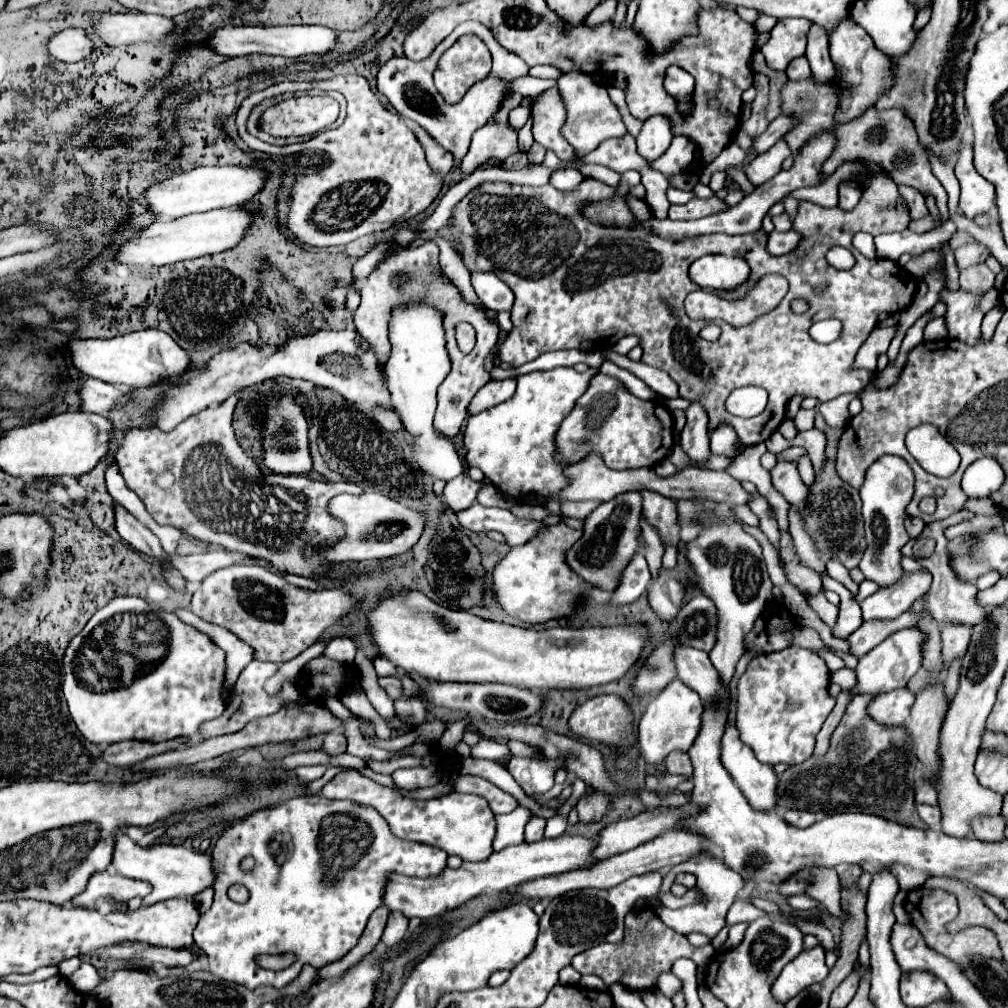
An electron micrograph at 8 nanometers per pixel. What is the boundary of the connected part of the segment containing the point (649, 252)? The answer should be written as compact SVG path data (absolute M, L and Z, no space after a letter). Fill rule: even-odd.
M878 175L878 177L874 177L874 179L868 183L868 189L864 189L860 203L858 203L852 211L840 211L840 207L826 209L826 207L820 207L820 205L810 203L810 201L798 201L797 215L793 222L793 229L798 231L798 233L802 233L802 241L800 241L800 245L798 245L794 251L790 251L788 255L782 255L782 257L772 257L772 255L766 253L766 233L764 233L762 229L756 231L756 233L748 233L748 235L724 235L724 233L714 233L714 235L700 235L700 237L684 239L684 241L680 241L680 243L670 243L670 241L666 241L666 239L662 239L662 237L656 237L656 235L652 235L652 233L644 231L642 227L636 227L636 229L602 227L602 225L594 225L594 223L586 221L586 219L580 215L580 201L586 201L586 199L588 199L588 201L600 201L600 199L608 199L610 195L614 195L614 187L612 187L612 185L606 185L606 183L598 181L598 179L592 179L592 177L586 177L574 191L558 191L558 189L554 189L552 185L544 185L544 187L540 187L540 189L536 189L536 187L514 187L514 185L508 185L508 183L486 183L486 185L482 185L482 187L478 189L478 193L468 193L468 195L456 205L454 219L456 219L456 225L458 225L460 231L462 231L462 253L460 253L460 255L462 255L464 263L466 263L466 267L468 267L470 271L490 271L490 273L496 273L500 279L504 279L504 283L514 291L514 297L516 297L516 299L514 299L514 307L512 307L512 331L506 335L504 345L498 347L498 353L496 353L496 359L498 359L498 361L510 363L510 365L514 365L514 367L520 367L520 365L524 365L524 363L528 363L528 361L534 361L538 355L542 355L542 353L546 353L546 351L560 351L560 349L598 351L598 349L612 347L612 345L618 343L618 339L622 339L624 335L638 335L638 337L642 339L640 345L642 345L642 349L644 349L642 363L670 373L670 377L680 385L680 397L686 397L688 401L698 401L698 403L706 409L706 413L708 413L708 417L710 417L710 423L708 423L710 429L716 429L716 427L724 421L724 423L728 423L728 425L734 427L734 431L736 431L736 435L738 435L738 443L740 443L742 447L746 447L746 445L758 445L758 443L766 441L766 439L780 427L780 421L786 419L786 405L788 405L788 401L790 401L794 395L816 397L818 401L830 401L830 399L834 399L834 397L838 397L838 395L842 395L842 393L858 393L858 391L862 391L862 389L868 385L870 371L852 369L852 363L854 363L854 357L856 357L858 349L860 349L862 343L868 339L870 331L878 325L878 315L880 315L880 313L900 313L900 311L904 311L904 309L910 305L910 301L912 301L912 297L914 297L914 293L916 293L916 279L914 279L906 269L902 269L898 263L894 263L894 261L886 261L886 275L874 277L874 273L878 271L878 267L876 267L876 265L878 265L878 259L866 259L858 249L854 249L856 263L854 263L854 267L848 269L848 271L834 269L834 267L826 261L826 257L824 257L826 251L828 251L830 247L834 247L834 245L852 245L852 237L854 237L856 231L865 231L866 233L873 234L873 236L877 236L880 234L904 231L904 229L908 227L908 223L910 223L910 209L908 209L908 203L906 203L906 199L900 195L898 187L896 187L890 179L886 179L884 175ZM490 231L502 231L502 233L490 237ZM708 253L724 253L724 255L738 255L738 257L744 257L744 259L752 265L752 275L750 275L750 279L748 279L748 283L746 283L748 287L752 287L754 283L758 283L758 279L762 279L762 277L768 275L768 273L778 273L778 275L782 275L782 277L788 279L790 291L786 293L786 297L782 299L782 303L780 303L774 311L770 311L768 315L762 315L760 319L756 319L752 325L746 327L746 331L734 329L734 327L730 327L728 323L720 321L720 323L718 323L720 329L722 329L720 337L718 337L714 343L704 341L704 339L700 337L700 329L706 325L706 321L694 321L694 319L690 319L690 317L686 315L686 311L684 311L684 299L686 299L686 295L688 295L690 291L696 291L696 289L698 289L698 285L688 277L688 267L692 265L692 261L696 261L698 257L704 257L704 255L708 255ZM796 297L804 297L804 299L808 299L808 303L810 303L810 309L808 309L806 313L802 313L802 315L796 315L796 313L790 309L790 301L796 299ZM830 317L834 317L834 319L838 319L838 321L842 323L842 333L840 333L840 337L838 337L834 343L830 343L830 345L820 345L820 343L816 343L816 341L810 337L808 329L810 329L816 321L830 319ZM706 363L714 363L714 365L712 365L712 377L710 377L708 381L702 377L702 367L704 367ZM744 385L756 385L756 387L764 387L764 389L768 391L768 405L766 405L766 409L764 409L760 415L756 415L754 419L740 419L740 417L730 415L730 413L724 409L726 397L728 397L736 387L744 387Z

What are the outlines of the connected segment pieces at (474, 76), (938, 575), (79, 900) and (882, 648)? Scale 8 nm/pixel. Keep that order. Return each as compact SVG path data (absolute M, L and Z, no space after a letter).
M464 35L442 55L434 73L434 83L446 103L458 103L470 85L490 73L490 67L492 57L488 47L476 35Z
M958 511L956 515L950 515L948 519L940 519L940 521L932 521L932 523L928 523L926 527L924 527L924 531L922 531L922 537L932 537L934 541L936 541L936 551L930 555L930 557L924 557L924 559L918 559L920 561L920 565L924 565L930 573L932 573L932 577L934 577L934 581L932 581L932 587L930 587L930 591L928 591L928 597L926 597L926 603L928 603L928 611L934 615L934 619L938 621L938 623L966 623L966 625L974 625L974 623L980 623L980 621L984 621L984 617L988 615L978 603L976 603L976 585L974 583L970 583L970 581L964 581L964 579L960 579L960 577L956 577L953 569L952 563L950 563L950 555L948 555L948 549L946 549L946 545L948 545L948 539L944 537L944 527L950 527L950 525L956 525L956 523L960 523L965 520L973 521L977 519L977 515L966 511Z
M108 871L92 875L88 887L84 893L74 897L74 903L86 909L94 909L94 903L98 897L110 897L118 903L126 903L132 897L146 897L152 891L150 883L128 879L122 875L110 875Z
M900 629L900 631L892 633L888 639L884 639L878 647L874 647L870 653L866 653L858 661L856 691L852 691L852 695L858 695L858 693L879 694L906 687L910 677L920 669L922 641L924 641L924 635L916 629Z

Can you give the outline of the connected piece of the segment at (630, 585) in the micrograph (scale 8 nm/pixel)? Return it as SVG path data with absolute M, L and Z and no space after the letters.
M636 553L630 559L628 567L622 571L620 583L618 583L616 591L610 597L610 603L612 605L630 605L630 603L634 603L646 591L648 581L650 581L650 573L648 573L646 559L642 557L642 553Z

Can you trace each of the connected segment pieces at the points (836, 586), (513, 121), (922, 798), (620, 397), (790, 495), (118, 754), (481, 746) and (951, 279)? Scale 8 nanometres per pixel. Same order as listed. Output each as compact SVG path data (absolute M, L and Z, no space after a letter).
M826 577L824 581L824 589L832 589L840 595L840 613L836 619L836 625L832 627L832 635L836 639L846 639L854 629L858 629L862 625L862 615L860 615L860 605L854 601L852 593L838 581L834 581L832 577Z
M518 106L509 113L508 121L512 127L519 130L527 122L530 113L531 111L529 108Z
M920 781L918 787L916 787L916 803L938 805L938 795L934 793L934 789L926 781Z
M598 373L556 433L556 447L560 451L558 457L562 461L566 459L568 463L576 463L594 451L600 453L604 463L612 469L654 467L662 459L662 447L666 457L674 445L672 415L664 413L660 423L656 411L658 405L654 401L636 399L618 379Z
M778 461L772 469L770 469L770 477L772 477L772 485L774 489L792 505L802 505L806 503L806 497L810 493L810 489L802 483L796 461Z
M138 739L120 741L120 743L112 743L104 749L104 761L110 765L128 767L128 765L140 763L152 755L182 749L184 745L186 745L184 739L174 739L168 743L152 743L152 741L138 741Z
M482 739L476 747L472 747L472 757L480 757L480 759L492 759L492 761L498 761L498 759L504 759L504 757L510 757L510 749L506 743L498 743L498 741L492 741L492 739Z
M945 243L941 249L944 253L945 268L946 268L946 289L956 291L959 286L959 270L956 267L954 252L949 243Z

